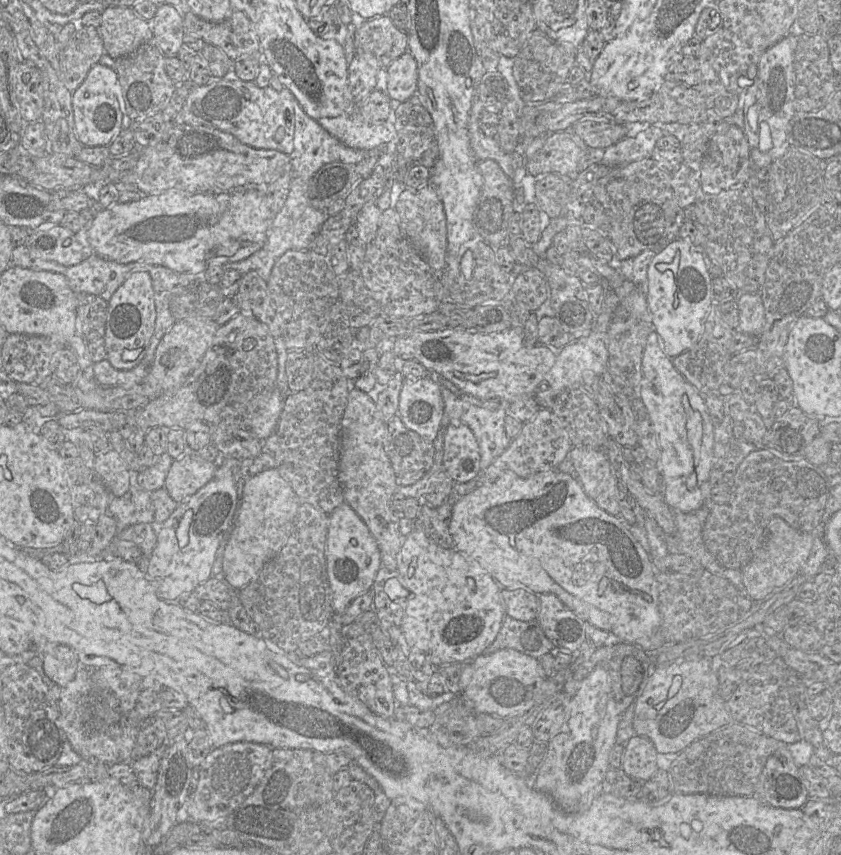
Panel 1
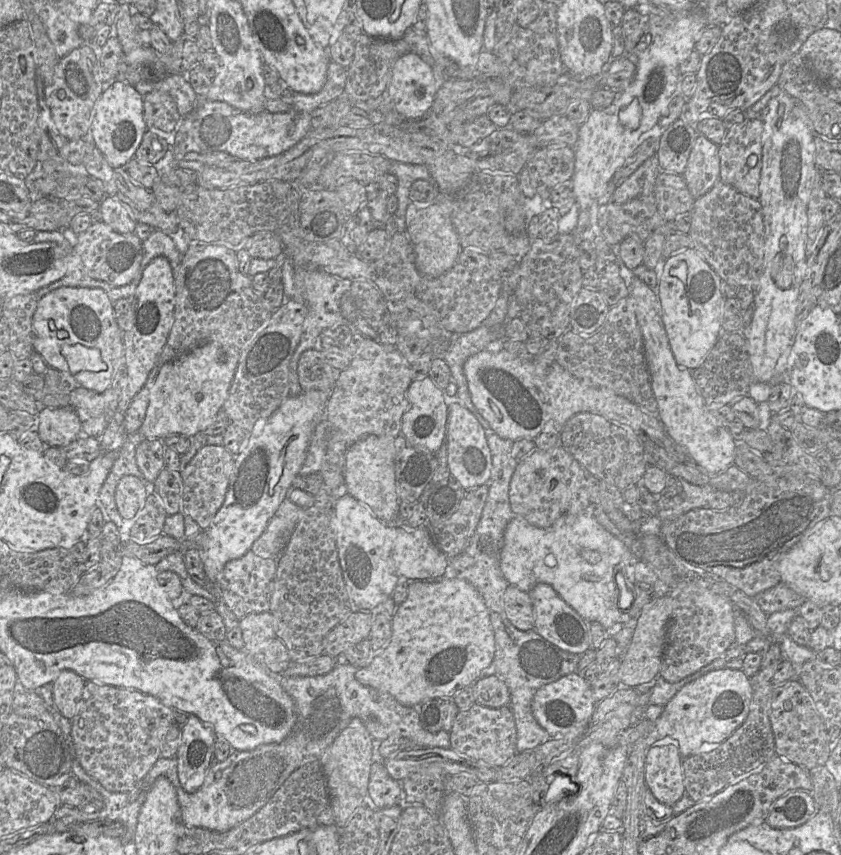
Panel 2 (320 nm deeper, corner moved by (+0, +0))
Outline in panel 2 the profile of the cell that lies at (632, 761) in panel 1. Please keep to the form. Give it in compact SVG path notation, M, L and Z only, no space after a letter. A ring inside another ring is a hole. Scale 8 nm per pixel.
M673 738L652 743L646 753L646 786L657 800L672 807L686 794L682 763L683 757Z

